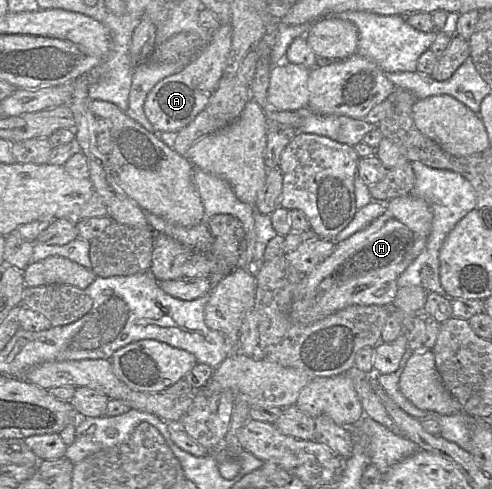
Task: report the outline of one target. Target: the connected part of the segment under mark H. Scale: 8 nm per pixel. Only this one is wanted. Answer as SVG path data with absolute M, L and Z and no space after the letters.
M414 195L397 197L386 203L384 213L364 229L336 243L333 253L303 278L293 294L290 317L308 325L351 305L391 306L398 291L397 279L424 249L431 232L433 214L428 203Z

